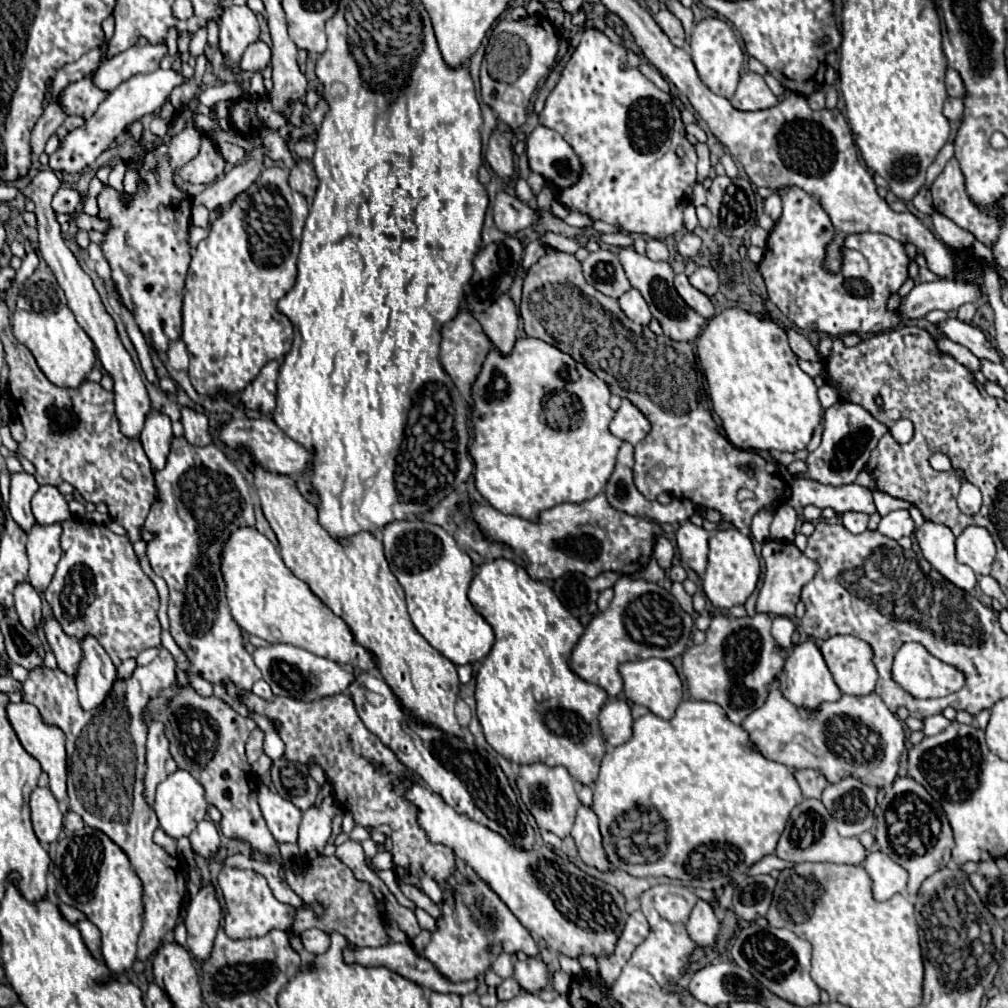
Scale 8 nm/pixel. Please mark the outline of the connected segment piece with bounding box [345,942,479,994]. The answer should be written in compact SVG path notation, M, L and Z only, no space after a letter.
M389 942L387 946L379 946L379 948L345 948L345 962L357 962L363 966L387 966L389 970L405 976L407 980L417 982L423 988L435 990L435 992L455 992L455 994L471 994L477 990L479 982L477 980L467 980L467 982L449 982L437 968L433 962L429 962L423 954L417 954L409 944L395 944Z

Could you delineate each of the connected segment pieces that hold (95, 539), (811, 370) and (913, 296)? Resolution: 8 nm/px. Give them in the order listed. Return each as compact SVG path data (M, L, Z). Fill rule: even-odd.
M69 518L63 522L61 548L63 554L45 598L67 634L77 640L81 634L93 634L113 656L115 666L147 648L161 646L157 588L141 570L127 536L113 534L105 524Z
M797 358L797 362L800 368L812 378L815 378L818 375L823 375L825 373L824 364L820 361L809 362Z
M937 278L933 282L915 284L897 312L901 314L901 318L923 318L935 308L949 312L957 310L965 302L977 302L981 298L981 288L971 280Z

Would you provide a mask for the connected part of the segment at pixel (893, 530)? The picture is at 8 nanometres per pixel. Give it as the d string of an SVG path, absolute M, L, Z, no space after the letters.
M895 510L895 512L887 514L885 518L881 518L877 530L881 534L893 538L893 540L899 540L903 536L913 536L915 524L913 524L913 520L911 520L907 510Z

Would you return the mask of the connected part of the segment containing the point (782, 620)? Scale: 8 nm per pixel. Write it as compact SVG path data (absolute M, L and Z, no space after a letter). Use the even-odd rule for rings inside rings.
M773 616L773 638L777 642L779 648L783 648L785 652L791 650L793 642L791 642L791 634L795 630L795 622L791 618L785 618L785 616Z

